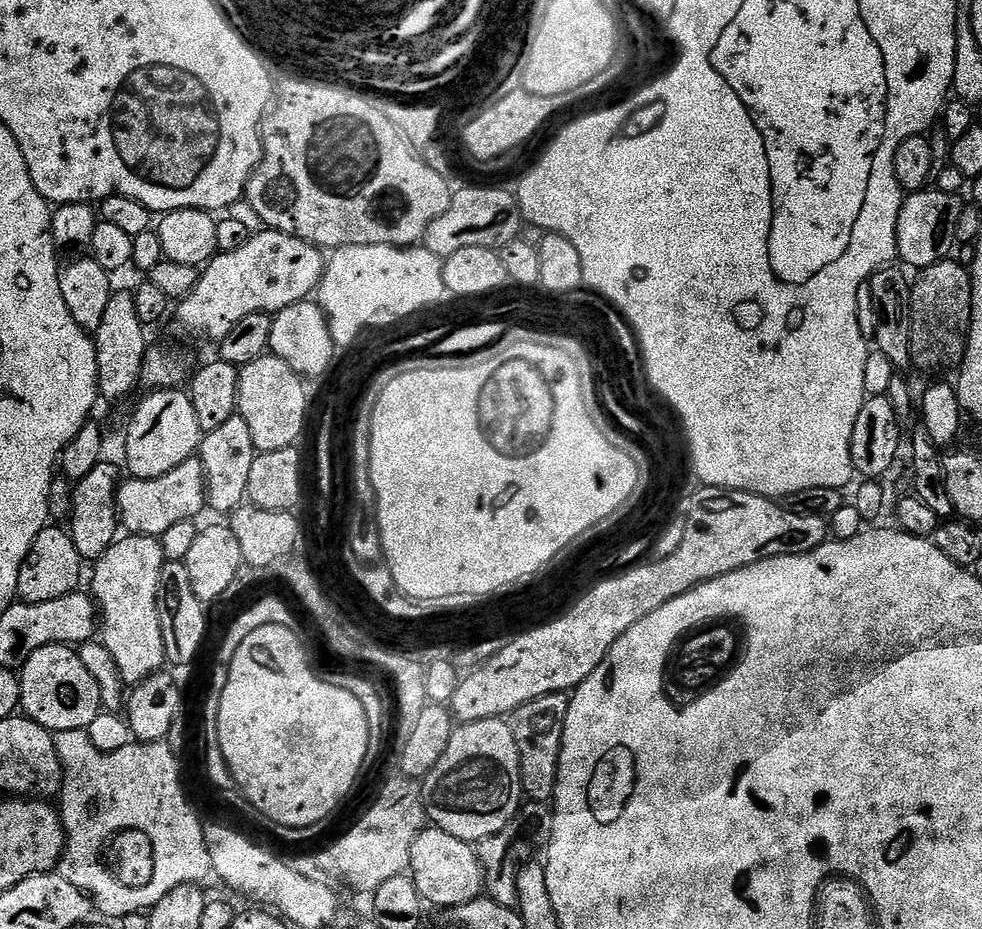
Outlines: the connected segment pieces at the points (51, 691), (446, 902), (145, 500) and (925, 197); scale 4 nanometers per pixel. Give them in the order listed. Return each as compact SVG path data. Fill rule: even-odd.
M51 644L40 648L24 667L19 669L20 705L23 715L38 722L47 732L83 732L102 711L98 682L82 666L82 658L75 647Z
M435 826L425 827L414 842L410 875L420 891L421 901L428 903L429 900L436 908L461 908L485 891L484 867L480 864L477 849Z
M198 458L187 460L177 468L156 480L138 480L128 478L121 483L116 494L116 510L121 525L128 527L127 531L134 536L152 536L162 538L172 526L178 526L185 522L195 521L196 515L206 508L206 481L204 479L204 467Z
M927 188L921 192L909 193L899 212L898 230L896 231L897 257L916 268L915 270L923 270L940 260L947 259L951 255L951 248L955 247L957 223L963 212L963 207L957 202L955 197L941 192L937 188Z

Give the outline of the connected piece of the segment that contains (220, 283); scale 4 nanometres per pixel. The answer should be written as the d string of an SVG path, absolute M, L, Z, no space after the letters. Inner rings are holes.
M261 230L248 239L246 246L234 252L221 252L208 261L199 273L194 290L185 300L175 305L176 324L186 335L196 340L223 342L232 333L234 326L238 326L238 322L250 314L277 314L291 304L307 301L319 289L325 267L325 253L315 245L307 244L296 236L287 236L284 232Z

